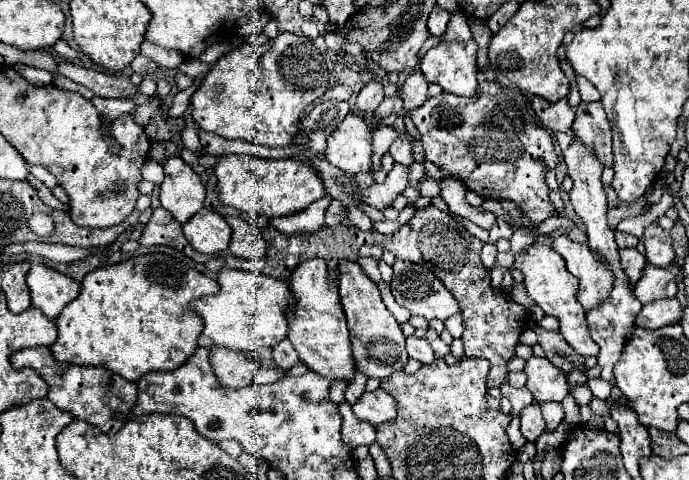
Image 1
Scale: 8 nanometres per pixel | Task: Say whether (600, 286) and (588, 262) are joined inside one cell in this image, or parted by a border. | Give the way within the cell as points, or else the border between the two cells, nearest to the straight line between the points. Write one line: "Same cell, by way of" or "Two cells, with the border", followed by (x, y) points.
Same cell, by way of (602, 283), (596, 274)

